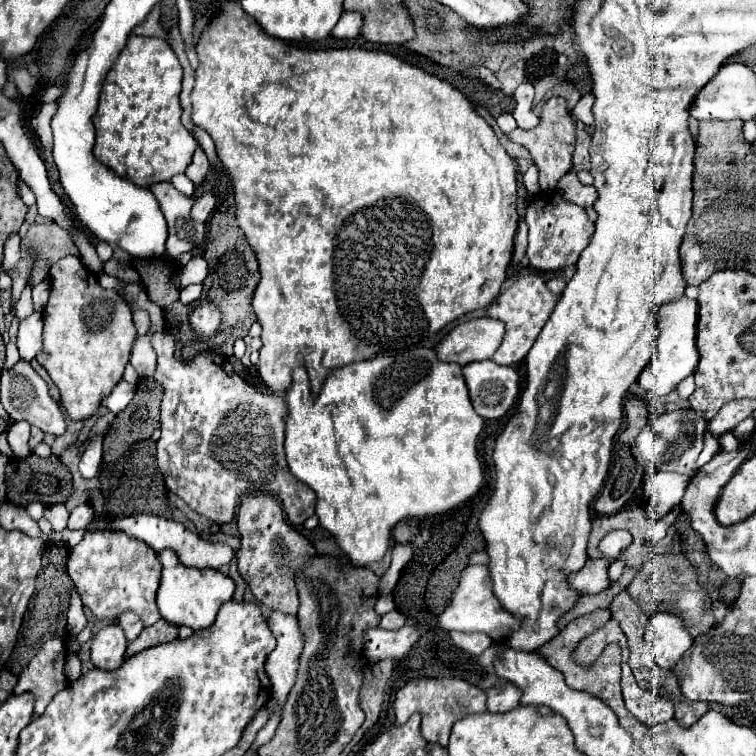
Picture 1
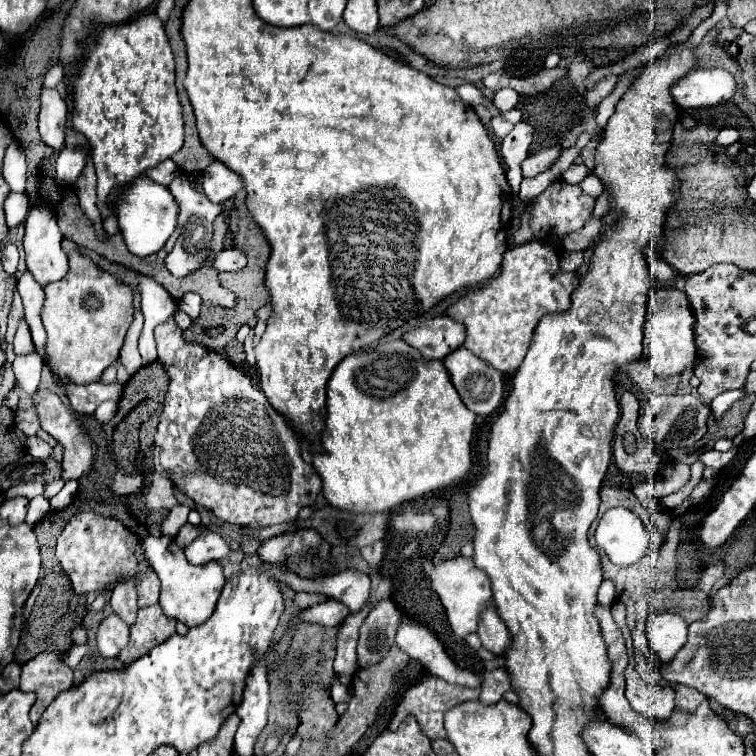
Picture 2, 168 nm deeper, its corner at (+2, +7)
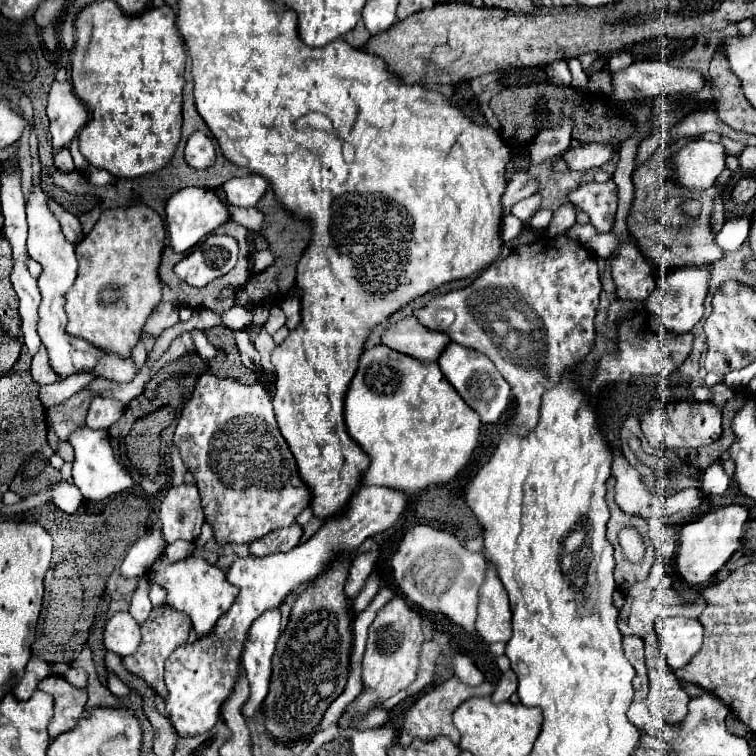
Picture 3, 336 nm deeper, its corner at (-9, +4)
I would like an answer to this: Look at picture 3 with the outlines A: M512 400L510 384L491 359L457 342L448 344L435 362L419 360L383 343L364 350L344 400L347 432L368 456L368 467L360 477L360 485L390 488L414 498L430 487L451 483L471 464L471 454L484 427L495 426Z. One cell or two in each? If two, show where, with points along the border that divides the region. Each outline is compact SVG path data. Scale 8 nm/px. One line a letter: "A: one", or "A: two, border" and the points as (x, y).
A: two, border (438, 361), (440, 371), (444, 377), (478, 415), (484, 426)

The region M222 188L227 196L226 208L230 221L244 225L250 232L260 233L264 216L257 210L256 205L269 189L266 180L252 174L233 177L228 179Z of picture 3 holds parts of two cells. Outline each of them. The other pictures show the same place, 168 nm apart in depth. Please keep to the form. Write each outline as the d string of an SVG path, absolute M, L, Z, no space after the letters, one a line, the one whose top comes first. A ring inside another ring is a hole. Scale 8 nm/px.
M252 174L228 179L222 188L227 196L226 203L240 207L256 207L265 191L269 189L262 176Z
M227 204L226 208L230 221L244 225L250 232L260 233L264 216L261 211L257 210L257 207L240 207Z

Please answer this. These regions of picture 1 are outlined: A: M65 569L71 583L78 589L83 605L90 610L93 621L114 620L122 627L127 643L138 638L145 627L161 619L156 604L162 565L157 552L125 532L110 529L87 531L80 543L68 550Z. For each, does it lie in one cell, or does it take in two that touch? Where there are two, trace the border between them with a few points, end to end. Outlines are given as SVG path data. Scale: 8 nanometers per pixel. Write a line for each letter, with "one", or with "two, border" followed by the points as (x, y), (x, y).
A: two, border (116, 621), (125, 611), (132, 610), (144, 627)

